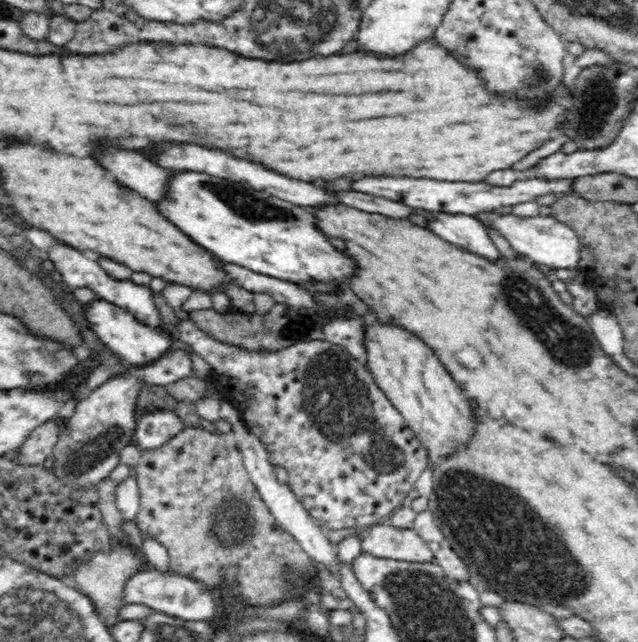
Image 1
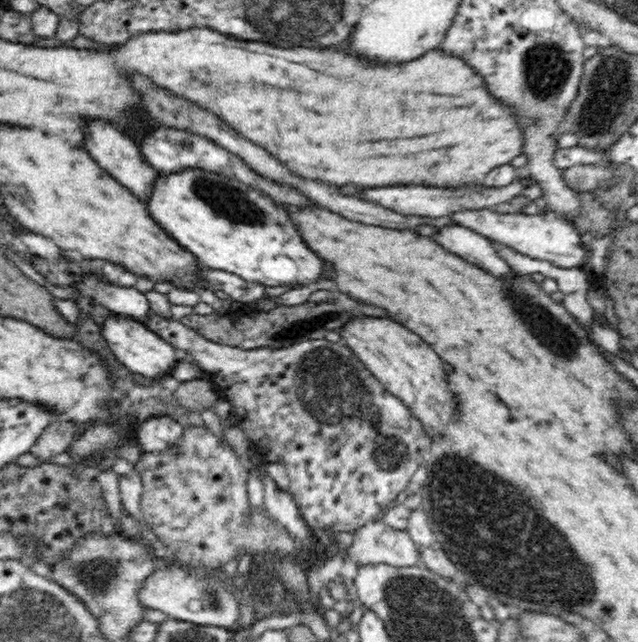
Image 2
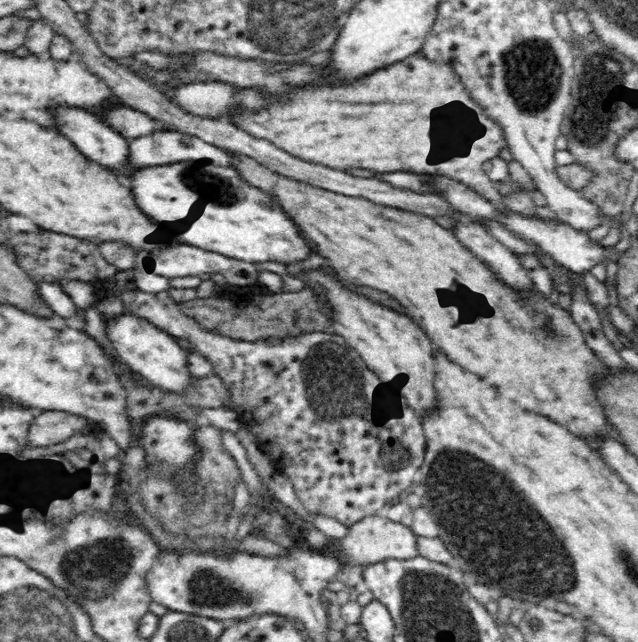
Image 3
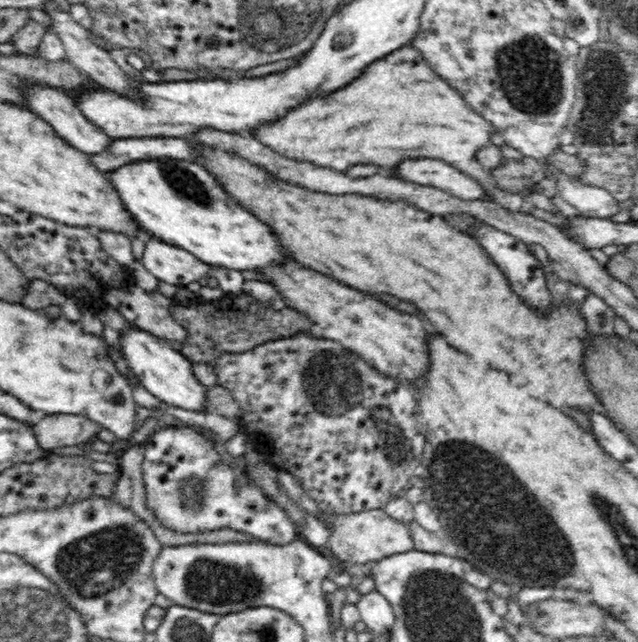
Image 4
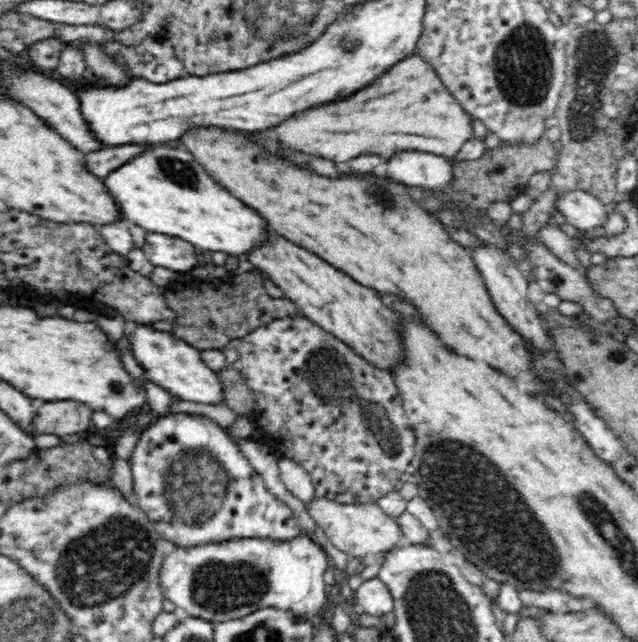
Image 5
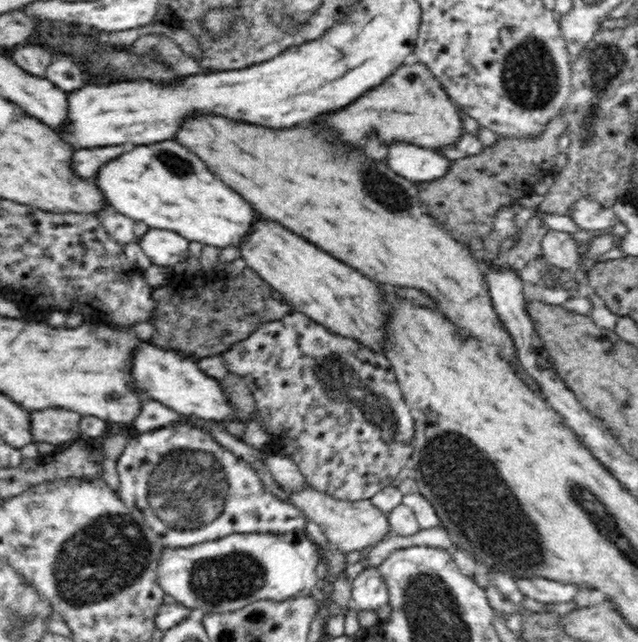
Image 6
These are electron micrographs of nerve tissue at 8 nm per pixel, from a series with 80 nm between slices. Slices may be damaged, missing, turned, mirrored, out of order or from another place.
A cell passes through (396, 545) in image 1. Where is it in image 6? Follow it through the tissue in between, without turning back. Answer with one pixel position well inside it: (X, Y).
(354, 526)

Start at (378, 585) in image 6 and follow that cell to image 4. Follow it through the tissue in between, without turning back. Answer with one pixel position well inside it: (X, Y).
(376, 611)

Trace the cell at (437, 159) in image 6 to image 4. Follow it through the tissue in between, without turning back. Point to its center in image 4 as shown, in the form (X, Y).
(439, 174)

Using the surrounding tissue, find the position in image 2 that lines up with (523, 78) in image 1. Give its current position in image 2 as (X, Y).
(535, 73)

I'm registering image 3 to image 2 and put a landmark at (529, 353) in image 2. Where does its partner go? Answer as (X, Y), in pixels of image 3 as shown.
(532, 355)

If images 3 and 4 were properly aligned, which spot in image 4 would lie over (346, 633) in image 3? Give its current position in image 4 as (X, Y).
(344, 630)

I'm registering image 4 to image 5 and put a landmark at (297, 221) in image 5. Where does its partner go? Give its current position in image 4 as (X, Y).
(297, 231)

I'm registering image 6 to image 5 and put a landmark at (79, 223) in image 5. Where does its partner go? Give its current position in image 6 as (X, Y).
(80, 222)

